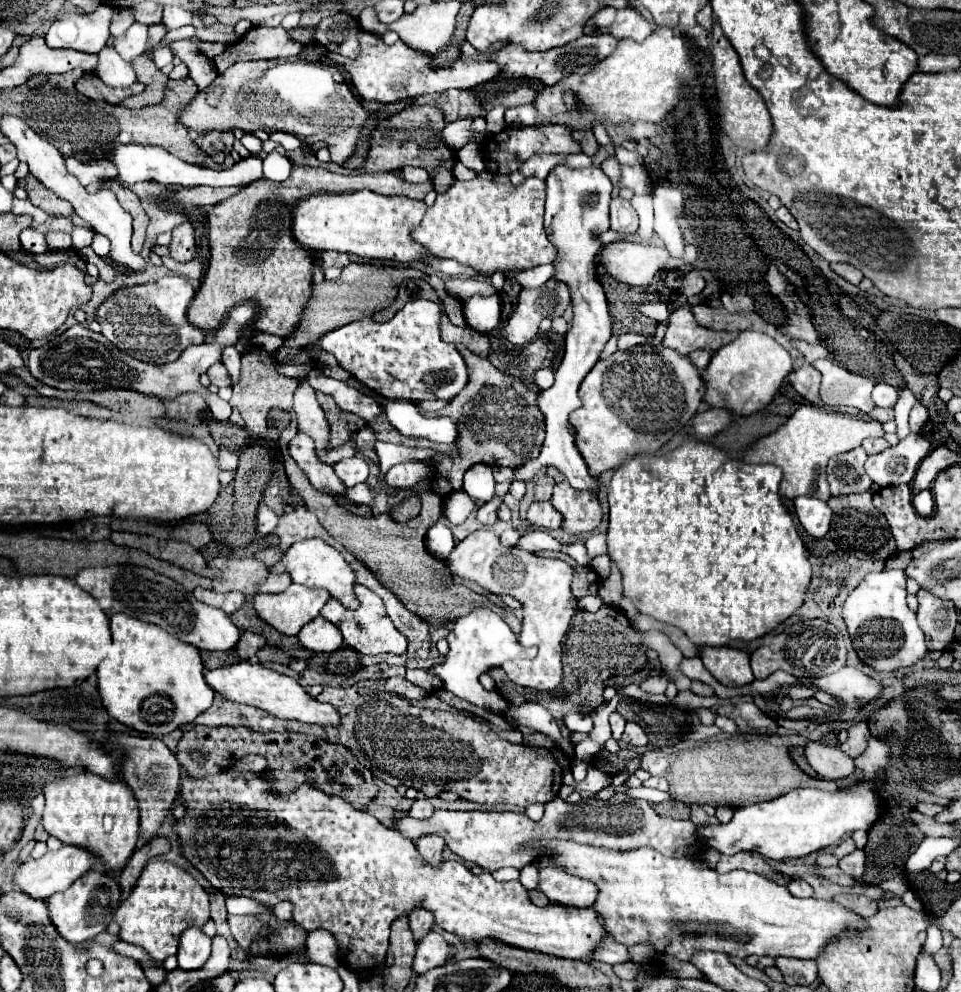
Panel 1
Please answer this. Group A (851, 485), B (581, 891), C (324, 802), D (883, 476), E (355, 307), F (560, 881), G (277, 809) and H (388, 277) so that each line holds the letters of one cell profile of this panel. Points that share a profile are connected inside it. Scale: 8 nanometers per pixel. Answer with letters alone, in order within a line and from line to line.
A
B F
C G
D
E H

